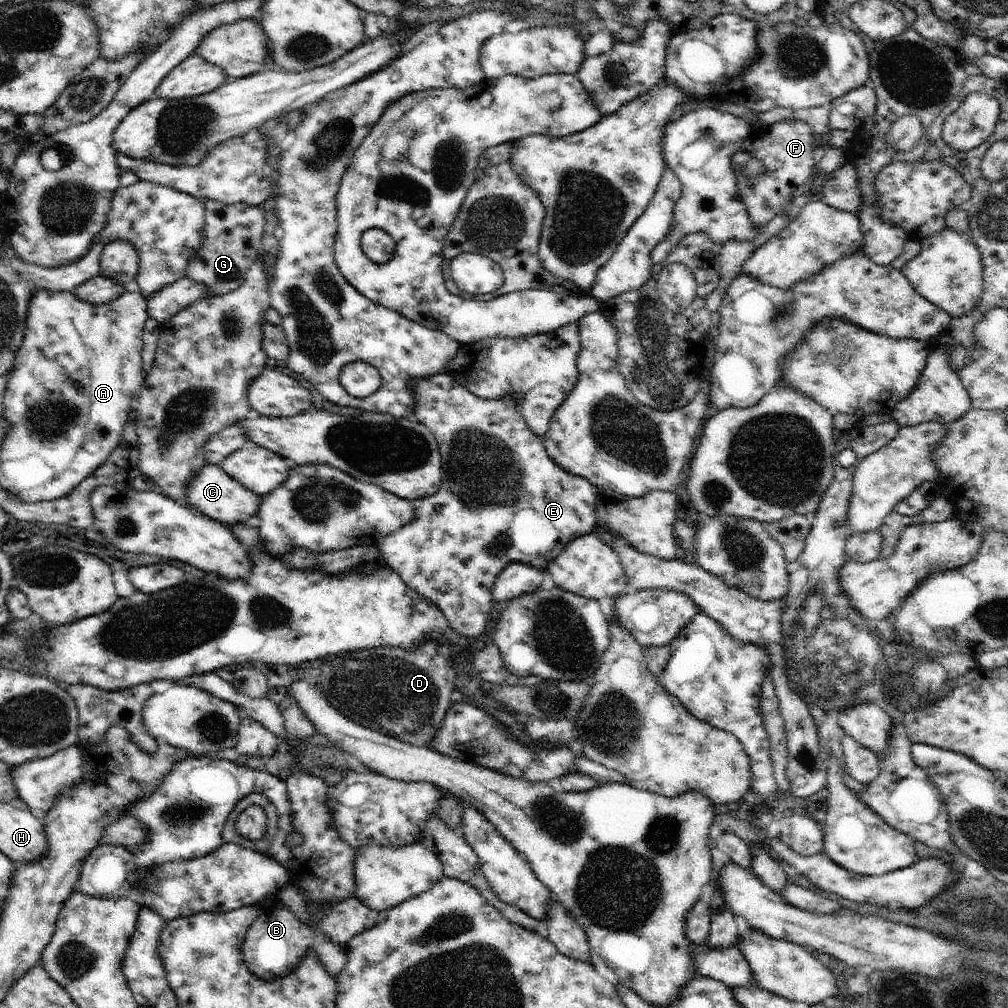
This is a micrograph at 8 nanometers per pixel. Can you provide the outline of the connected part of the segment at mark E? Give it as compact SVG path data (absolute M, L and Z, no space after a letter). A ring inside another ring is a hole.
M440 372L440 374L434 374L426 380L418 380L418 378L412 378L412 382L408 384L412 388L412 394L414 394L414 416L416 416L418 422L422 422L428 426L428 430L432 432L441 452L442 464L443 464L443 476L441 477L442 484L440 490L436 491L436 494L430 496L430 498L424 498L424 500L413 501L414 514L416 518L402 526L398 532L390 534L390 536L381 537L376 545L382 552L382 557L385 559L387 566L392 568L398 573L398 576L402 578L402 582L416 590L418 594L430 598L438 608L442 611L442 614L446 617L446 620L452 628L456 630L458 634L462 636L479 636L488 630L491 623L490 612L492 610L492 590L493 584L496 584L496 578L498 574L510 564L510 562L523 562L532 564L534 568L538 568L544 572L545 568L554 560L556 552L562 552L566 548L566 544L570 544L576 536L586 536L593 532L595 527L595 503L597 502L597 496L600 492L585 478L579 476L572 476L568 472L564 472L560 466L547 455L546 447L544 446L544 439L535 435L531 430L520 410L518 410L518 404L522 404L520 400L524 396L518 396L518 394L506 394L502 398L482 398L472 394L469 390L466 390L459 382L452 378L452 375L448 372Z

